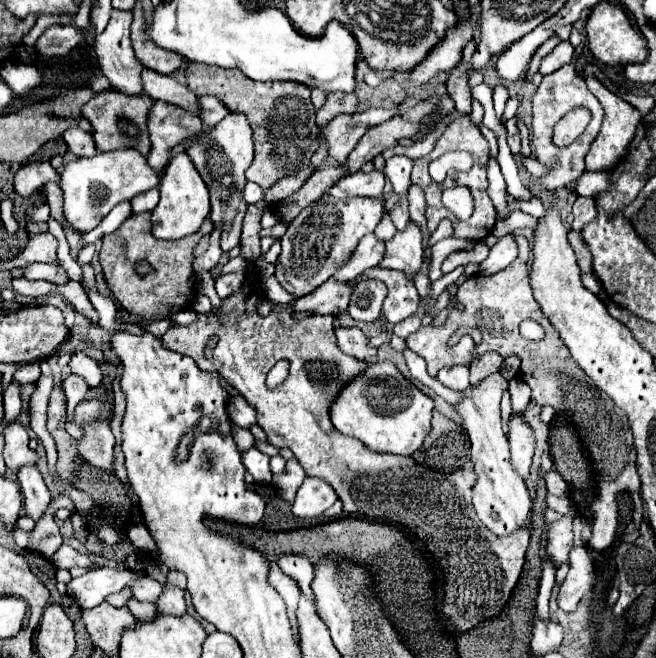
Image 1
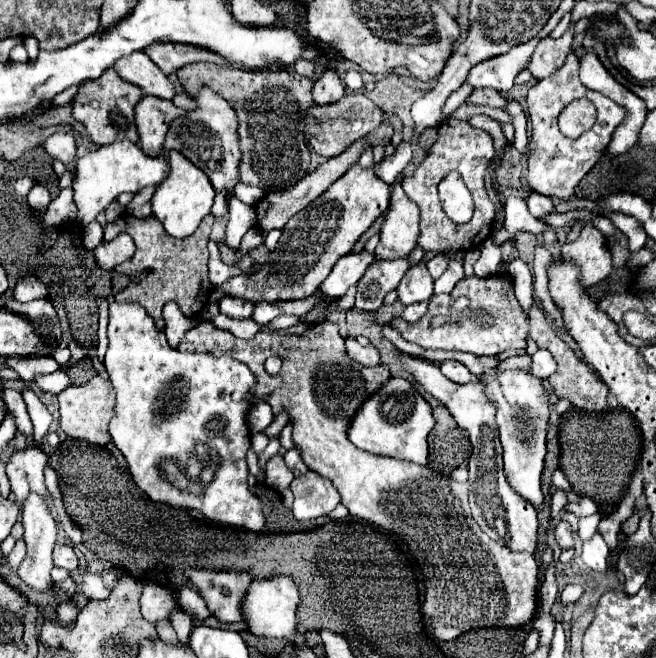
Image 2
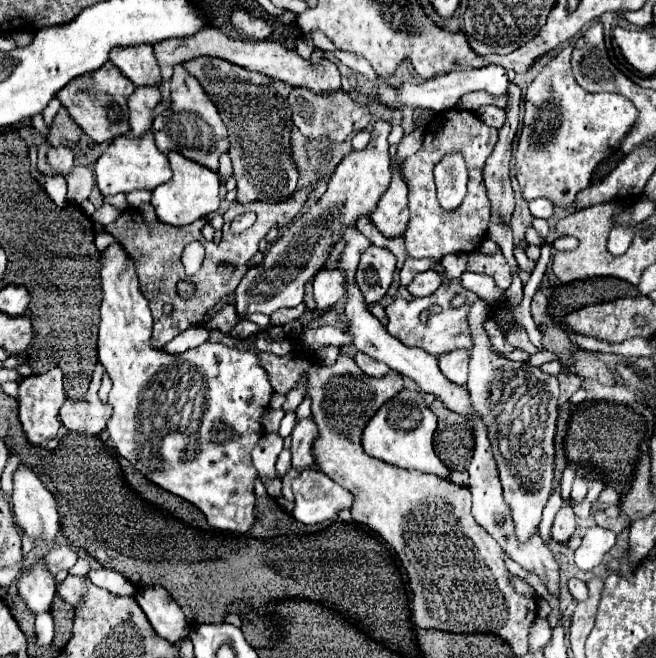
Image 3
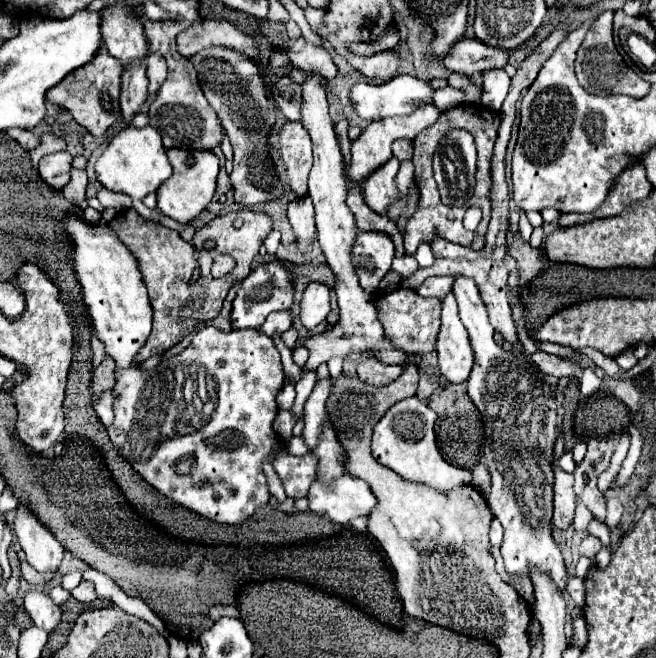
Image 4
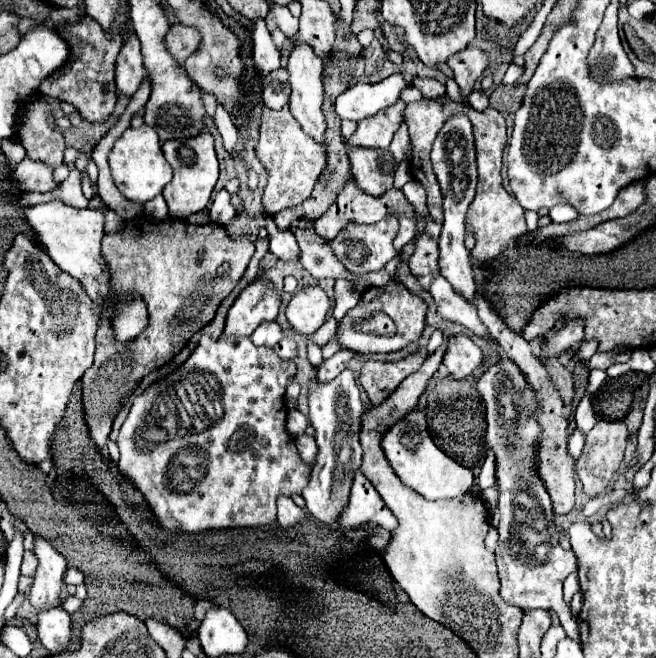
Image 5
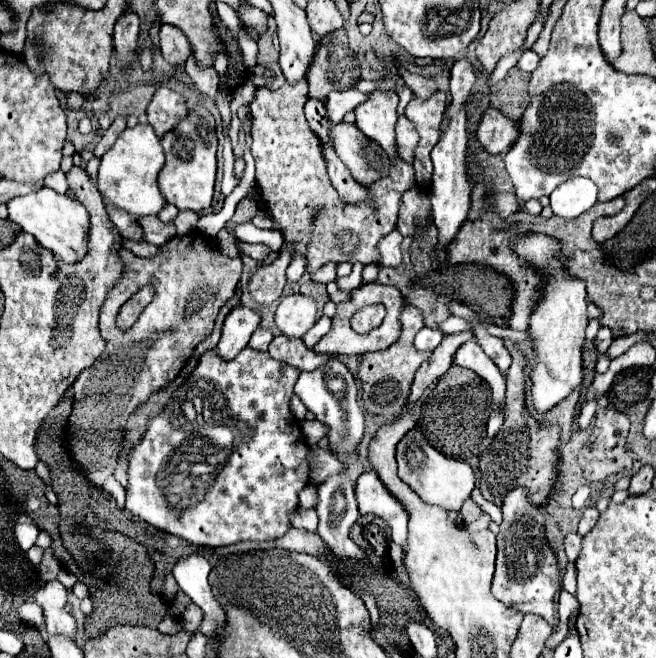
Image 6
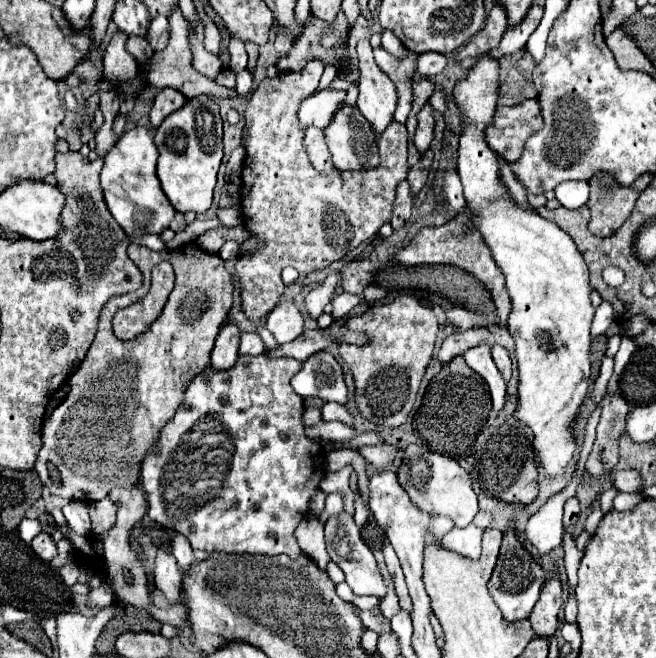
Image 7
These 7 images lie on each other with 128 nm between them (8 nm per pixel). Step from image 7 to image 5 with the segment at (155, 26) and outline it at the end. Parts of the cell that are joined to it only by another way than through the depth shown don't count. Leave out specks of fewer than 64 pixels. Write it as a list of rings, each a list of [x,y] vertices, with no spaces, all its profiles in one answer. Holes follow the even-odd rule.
[[[174,24],[168,32],[166,44],[168,44],[168,50],[174,54],[174,58],[178,62],[184,62],[192,52],[196,52],[200,42],[202,42],[202,36],[200,36],[198,28]]]

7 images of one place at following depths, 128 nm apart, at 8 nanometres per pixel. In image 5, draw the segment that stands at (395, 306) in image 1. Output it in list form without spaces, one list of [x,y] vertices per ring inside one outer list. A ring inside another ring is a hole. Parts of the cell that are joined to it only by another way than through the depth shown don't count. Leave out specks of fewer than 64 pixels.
[[[436,276],[434,282],[430,284],[428,292],[434,298],[442,318],[446,318],[450,322],[458,322],[478,336],[488,336],[488,330],[480,322],[476,308],[472,304],[468,304],[466,300],[460,300],[460,296],[452,290],[452,286],[448,284],[448,280],[444,276]]]

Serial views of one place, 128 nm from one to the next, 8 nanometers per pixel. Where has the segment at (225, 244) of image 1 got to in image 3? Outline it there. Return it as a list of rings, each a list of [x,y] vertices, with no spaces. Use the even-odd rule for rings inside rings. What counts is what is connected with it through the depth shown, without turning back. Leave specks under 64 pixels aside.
[[[182,66],[174,68],[174,76],[170,80],[172,86],[172,108],[164,110],[154,120],[154,138],[160,152],[178,152],[186,156],[188,160],[194,160],[198,164],[204,164],[212,172],[218,172],[218,158],[228,152],[230,140],[226,124],[222,122],[218,108],[212,104],[212,100],[206,96],[204,88],[196,78],[190,80],[188,72],[184,72]]]

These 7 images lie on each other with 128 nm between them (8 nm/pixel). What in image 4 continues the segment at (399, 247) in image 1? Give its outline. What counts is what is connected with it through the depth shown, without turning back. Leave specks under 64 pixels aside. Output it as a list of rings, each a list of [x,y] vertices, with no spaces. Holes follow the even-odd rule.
[[[390,158],[388,164],[384,164],[384,168],[380,168],[380,172],[372,172],[372,176],[368,176],[368,180],[364,180],[364,202],[368,208],[372,208],[374,212],[386,216],[388,206],[392,206],[400,194],[396,190],[394,178],[398,174],[400,162],[396,158]]]

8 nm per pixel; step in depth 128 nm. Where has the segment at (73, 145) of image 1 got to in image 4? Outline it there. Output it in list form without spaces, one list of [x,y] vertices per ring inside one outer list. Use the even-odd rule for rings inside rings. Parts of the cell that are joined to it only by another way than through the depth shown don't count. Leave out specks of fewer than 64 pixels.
[[[56,152],[46,154],[40,160],[38,172],[50,188],[62,190],[70,182],[70,168],[72,168],[72,156],[68,152]]]

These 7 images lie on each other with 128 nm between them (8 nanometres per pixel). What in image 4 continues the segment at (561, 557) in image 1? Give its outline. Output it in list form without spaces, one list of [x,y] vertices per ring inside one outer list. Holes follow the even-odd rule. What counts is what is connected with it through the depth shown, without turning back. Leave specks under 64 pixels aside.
[[[554,464],[554,516],[552,516],[552,526],[556,530],[566,530],[572,524],[574,518],[574,488],[572,488],[572,474],[566,474],[562,470],[558,470],[558,466]]]

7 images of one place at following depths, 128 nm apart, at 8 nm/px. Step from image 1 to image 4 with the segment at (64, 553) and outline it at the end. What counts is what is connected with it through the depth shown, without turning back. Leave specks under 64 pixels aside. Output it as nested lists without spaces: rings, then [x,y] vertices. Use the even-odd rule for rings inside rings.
[[[26,560],[22,562],[22,578],[24,578],[28,584],[32,584],[32,586],[42,586],[42,584],[46,584],[46,580],[48,580],[46,574],[34,570]]]

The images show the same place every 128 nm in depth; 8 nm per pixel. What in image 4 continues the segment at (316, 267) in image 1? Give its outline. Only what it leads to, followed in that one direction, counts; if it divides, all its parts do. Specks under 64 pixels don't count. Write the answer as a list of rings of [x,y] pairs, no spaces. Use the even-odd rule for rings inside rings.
[[[428,104],[424,108],[418,108],[412,116],[394,116],[394,118],[384,118],[384,120],[376,120],[372,124],[368,124],[364,128],[362,136],[352,142],[352,158],[344,170],[344,176],[348,176],[348,180],[352,180],[354,184],[362,184],[372,172],[376,172],[380,166],[384,166],[390,160],[390,156],[392,156],[390,146],[396,138],[414,140],[416,134],[420,134],[424,128],[432,126],[438,120],[438,116],[440,116],[440,110],[432,104]],[[274,260],[274,262],[262,264],[240,284],[240,290],[234,298],[234,308],[232,308],[232,328],[236,330],[238,328],[260,328],[270,312],[288,310],[292,304],[294,304],[294,276],[286,268],[286,262]]]

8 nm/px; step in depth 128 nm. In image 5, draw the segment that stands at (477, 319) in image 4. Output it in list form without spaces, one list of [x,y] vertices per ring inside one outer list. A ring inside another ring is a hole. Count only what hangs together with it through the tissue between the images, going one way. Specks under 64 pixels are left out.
[[[454,116],[450,118],[442,130],[438,132],[434,146],[432,146],[432,166],[434,174],[438,178],[442,198],[444,198],[444,224],[440,234],[440,274],[452,284],[452,288],[470,304],[474,304],[476,284],[472,276],[472,264],[470,264],[470,252],[464,246],[464,220],[466,210],[470,202],[474,200],[476,192],[476,154],[474,154],[474,134],[470,120],[466,116]],[[500,358],[492,364],[478,378],[476,390],[486,404],[486,444],[494,452],[498,482],[500,540],[496,548],[496,562],[502,582],[502,600],[522,610],[544,608],[556,612],[566,636],[580,642],[578,620],[572,618],[570,606],[562,598],[562,584],[566,576],[576,570],[576,554],[558,544],[552,500],[536,472],[536,448],[542,434],[542,426],[536,422],[536,412],[540,412],[542,406],[534,398],[534,390],[526,376],[510,358]]]

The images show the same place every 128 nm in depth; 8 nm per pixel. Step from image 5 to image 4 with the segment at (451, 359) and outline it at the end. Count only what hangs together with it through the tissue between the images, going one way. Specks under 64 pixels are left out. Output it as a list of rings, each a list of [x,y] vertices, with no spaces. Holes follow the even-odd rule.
[[[446,294],[442,306],[442,330],[436,342],[438,352],[438,366],[440,374],[452,382],[460,384],[468,380],[468,372],[472,370],[474,356],[468,344],[468,332],[464,324],[460,324],[456,298],[454,294]]]

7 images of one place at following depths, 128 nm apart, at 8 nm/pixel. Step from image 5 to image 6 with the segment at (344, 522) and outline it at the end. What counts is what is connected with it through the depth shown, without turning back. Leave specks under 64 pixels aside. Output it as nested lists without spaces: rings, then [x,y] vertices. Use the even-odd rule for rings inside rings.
[[[364,472],[358,478],[356,484],[356,500],[360,514],[372,512],[374,516],[380,516],[390,526],[390,538],[404,546],[406,534],[408,534],[408,514],[404,508],[400,508],[400,502],[388,494],[384,484],[380,484],[380,478],[376,472]]]

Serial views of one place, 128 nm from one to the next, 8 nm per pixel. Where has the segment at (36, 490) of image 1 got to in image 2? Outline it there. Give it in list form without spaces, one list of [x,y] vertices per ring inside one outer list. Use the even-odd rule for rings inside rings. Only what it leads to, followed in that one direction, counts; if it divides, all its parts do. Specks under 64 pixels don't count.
[[[30,492],[28,498],[24,500],[24,504],[22,504],[22,524],[24,524],[24,530],[26,530],[24,540],[26,540],[26,546],[28,546],[28,554],[26,554],[24,562],[18,568],[18,574],[34,590],[46,592],[48,588],[52,588],[50,570],[54,568],[54,564],[52,564],[52,548],[56,544],[56,522],[54,522],[54,518],[50,514],[48,504],[44,502],[44,498],[40,494]]]

